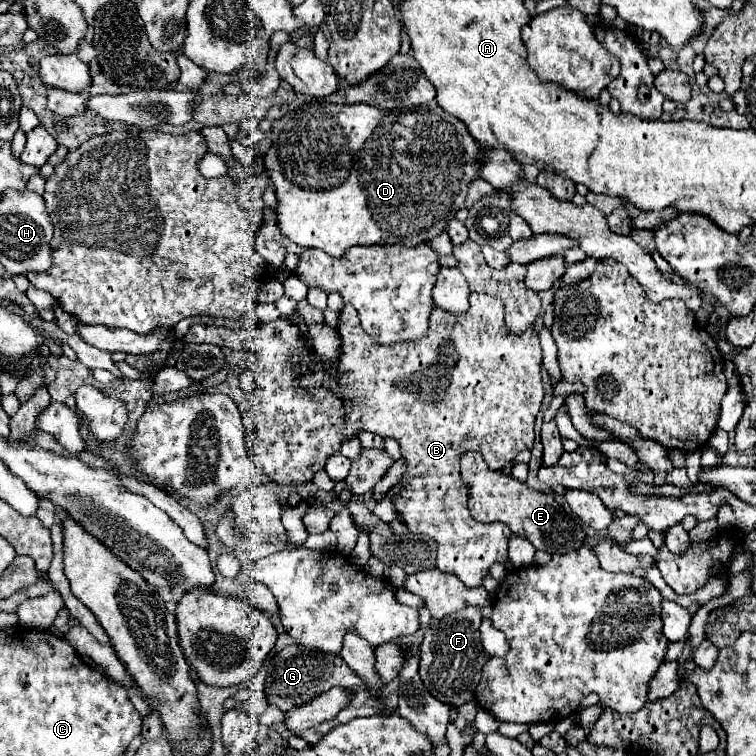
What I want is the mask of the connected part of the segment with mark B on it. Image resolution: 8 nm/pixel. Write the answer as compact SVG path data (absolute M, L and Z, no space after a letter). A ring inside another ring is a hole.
M471 293L469 303L471 307L459 315L433 305L425 337L391 345L381 345L369 337L359 323L357 309L345 303L337 325L341 355L333 363L319 359L303 341L297 325L285 319L261 323L255 329L193 323L183 343L211 343L237 351L245 351L245 345L251 345L251 353L257 357L253 365L257 393L241 390L237 406L248 401L248 410L255 415L255 438L249 440L247 434L245 436L250 455L263 469L265 477L277 485L301 485L311 481L313 475L325 467L329 455L337 453L343 441L355 439L361 431L395 439L407 465L401 477L403 489L393 495L399 519L411 533L429 535L437 543L437 569L457 575L467 587L477 587L495 561L507 561L511 529L501 523L479 523L471 517L465 501L465 485L459 477L459 459L467 451L477 451L489 469L501 471L519 451L533 449L535 415L543 401L543 353L535 327L529 327L521 335L507 329L503 321L503 301L499 297Z

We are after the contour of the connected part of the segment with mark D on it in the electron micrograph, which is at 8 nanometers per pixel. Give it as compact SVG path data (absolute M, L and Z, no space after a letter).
M311 99L309 103L289 111L283 119L273 121L271 129L271 149L265 155L265 169L269 173L271 183L275 185L277 191L277 219L279 227L285 237L289 237L293 243L299 247L309 247L309 249L323 249L325 253L333 257L343 257L347 249L355 245L405 245L405 247L417 247L433 237L437 237L445 225L455 219L455 211L465 207L465 197L467 197L467 187L473 179L479 177L477 169L477 157L479 157L479 145L473 141L465 125L445 113L435 101L433 105L423 105L423 107L413 107L413 109L373 109L371 105L335 105L327 99Z

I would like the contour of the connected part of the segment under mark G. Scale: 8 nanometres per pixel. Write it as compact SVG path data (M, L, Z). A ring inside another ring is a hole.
M289 645L283 647L279 653L273 651L271 659L271 669L265 675L265 695L269 705L275 705L279 711L291 711L297 705L303 705L317 695L329 691L331 687L347 687L347 689L357 689L363 687L363 679L345 665L345 661L339 655L329 655L319 649L309 649L303 645Z

